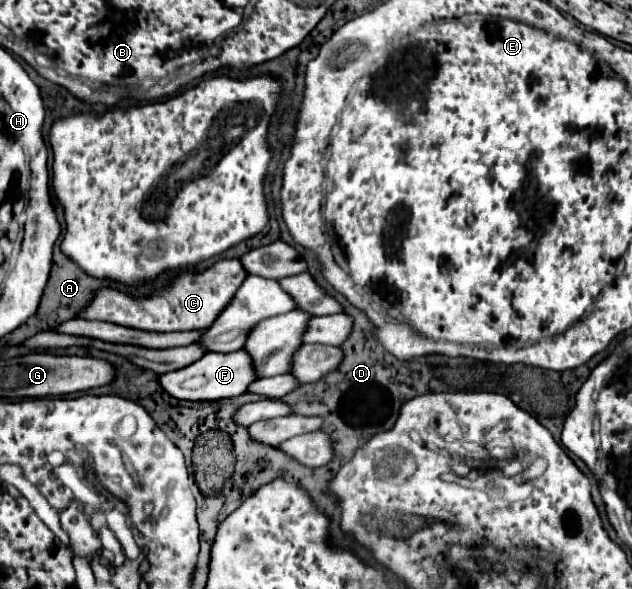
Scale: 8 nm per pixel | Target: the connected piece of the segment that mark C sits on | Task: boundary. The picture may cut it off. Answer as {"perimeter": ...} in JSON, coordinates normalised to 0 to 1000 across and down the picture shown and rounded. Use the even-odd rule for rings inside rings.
{"perimeter":[[[353,440],[328,453],[324,460],[290,460],[274,470],[261,487],[245,491],[239,501],[207,501],[179,487],[160,487],[150,494],[144,514],[122,535],[128,542],[150,542],[185,548],[191,555],[207,555],[220,562],[305,562],[334,552],[356,518],[369,508],[372,494],[391,470],[391,460],[375,440]]]}

